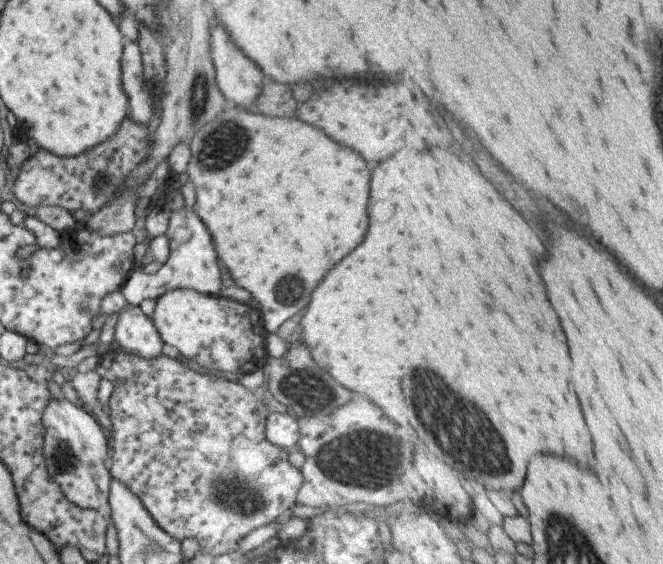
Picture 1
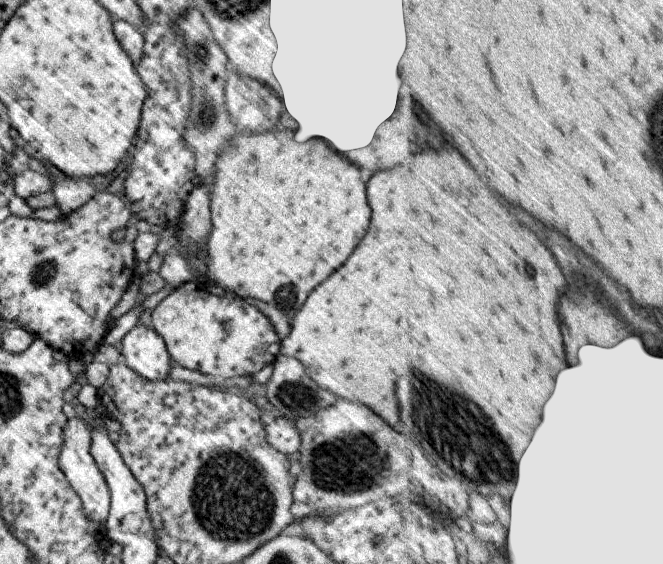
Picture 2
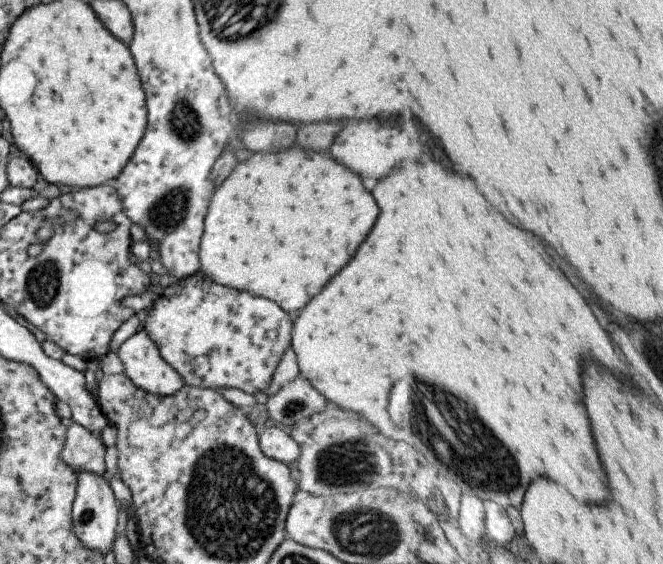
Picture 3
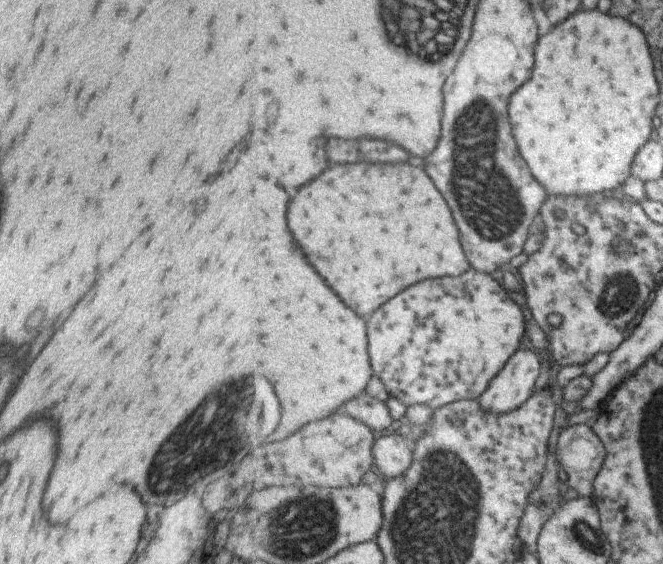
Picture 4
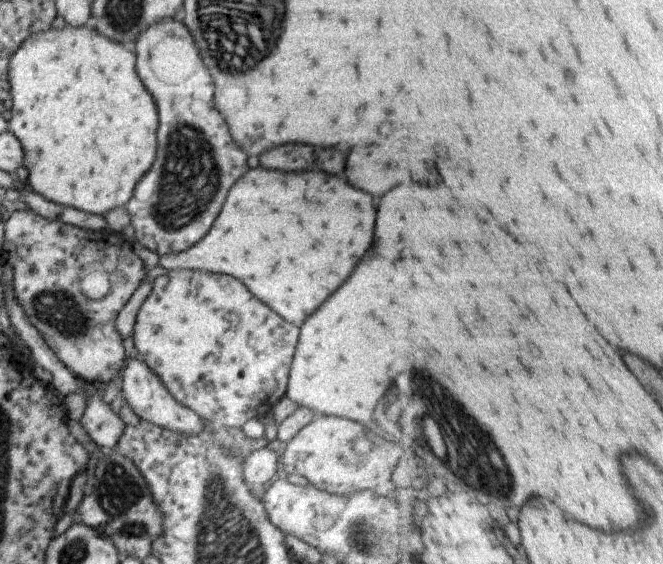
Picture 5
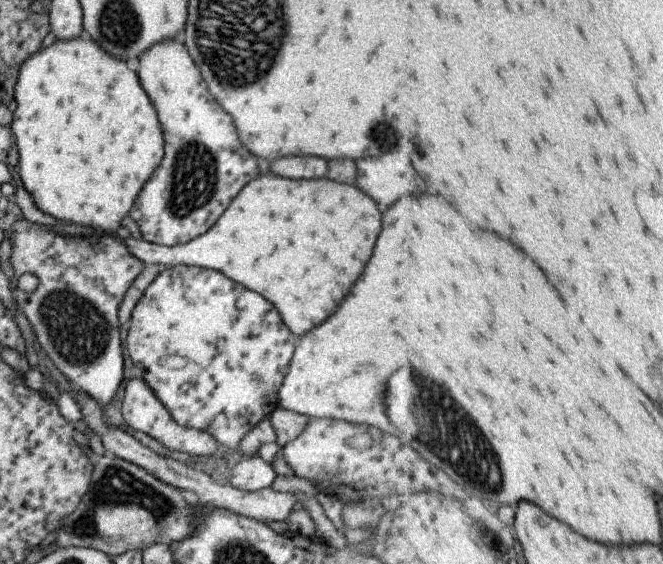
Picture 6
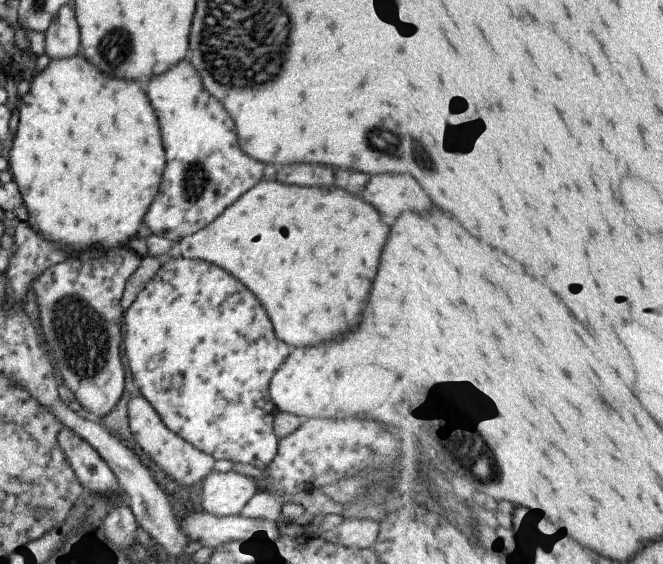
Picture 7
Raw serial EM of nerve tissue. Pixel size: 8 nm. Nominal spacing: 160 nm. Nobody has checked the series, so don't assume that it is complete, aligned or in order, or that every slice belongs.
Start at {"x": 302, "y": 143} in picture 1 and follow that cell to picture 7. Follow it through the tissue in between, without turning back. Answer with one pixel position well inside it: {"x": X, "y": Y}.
{"x": 310, "y": 255}

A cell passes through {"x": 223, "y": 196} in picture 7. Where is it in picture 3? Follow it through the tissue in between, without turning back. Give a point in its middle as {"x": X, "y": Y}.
{"x": 166, "y": 186}

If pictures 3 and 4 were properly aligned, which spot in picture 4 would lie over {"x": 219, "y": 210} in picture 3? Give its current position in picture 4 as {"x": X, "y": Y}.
{"x": 443, "y": 210}

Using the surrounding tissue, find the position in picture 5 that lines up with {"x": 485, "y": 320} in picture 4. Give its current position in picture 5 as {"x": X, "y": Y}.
{"x": 177, "y": 320}

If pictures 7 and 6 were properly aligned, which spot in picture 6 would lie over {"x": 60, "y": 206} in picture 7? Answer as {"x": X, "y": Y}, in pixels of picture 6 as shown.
{"x": 60, "y": 206}

